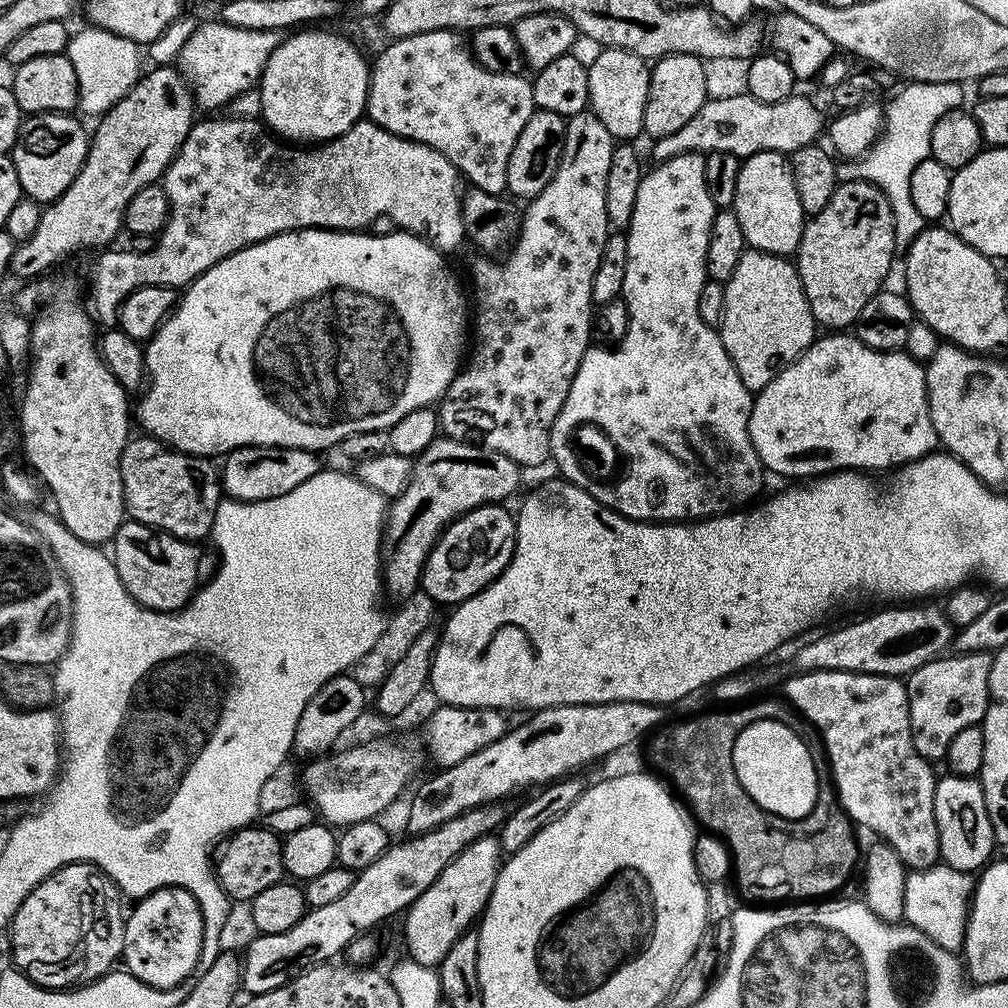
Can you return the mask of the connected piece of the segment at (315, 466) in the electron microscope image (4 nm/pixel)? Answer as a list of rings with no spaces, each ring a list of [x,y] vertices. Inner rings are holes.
[[[234,448],[223,457],[222,488],[225,493],[245,500],[269,500],[319,476],[322,471],[321,457],[305,448]]]

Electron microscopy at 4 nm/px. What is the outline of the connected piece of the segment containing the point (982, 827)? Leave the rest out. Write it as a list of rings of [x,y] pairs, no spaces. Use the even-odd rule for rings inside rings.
[[[955,774],[941,775],[934,790],[934,822],[938,826],[940,860],[949,868],[976,874],[993,859],[998,845],[979,779]]]

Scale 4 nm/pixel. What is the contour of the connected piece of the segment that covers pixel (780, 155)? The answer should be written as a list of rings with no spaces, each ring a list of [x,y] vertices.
[[[759,152],[747,157],[736,172],[736,189],[732,192],[731,211],[736,213],[738,226],[742,226],[745,245],[758,252],[769,252],[775,256],[791,257],[800,244],[806,214],[802,202],[798,202],[798,186],[794,186],[794,174],[789,157],[783,152]]]

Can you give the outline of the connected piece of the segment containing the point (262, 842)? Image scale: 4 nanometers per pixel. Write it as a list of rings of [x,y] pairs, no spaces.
[[[249,826],[233,832],[223,845],[224,853],[215,861],[217,880],[233,901],[251,902],[262,890],[267,890],[285,879],[284,845],[281,837],[263,826]]]

